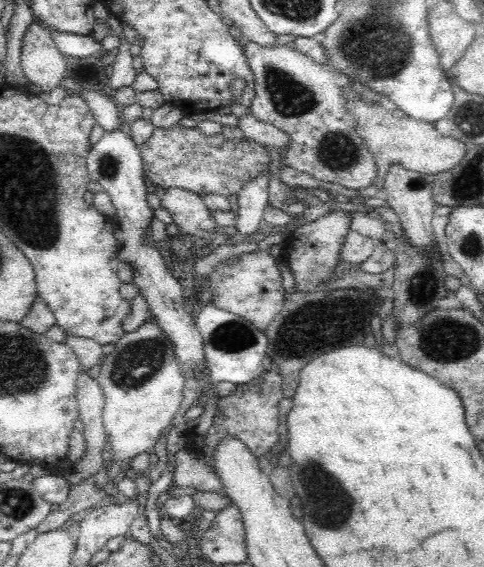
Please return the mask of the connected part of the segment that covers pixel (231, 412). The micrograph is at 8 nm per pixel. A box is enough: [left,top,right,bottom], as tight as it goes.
[187,365,284,473]

